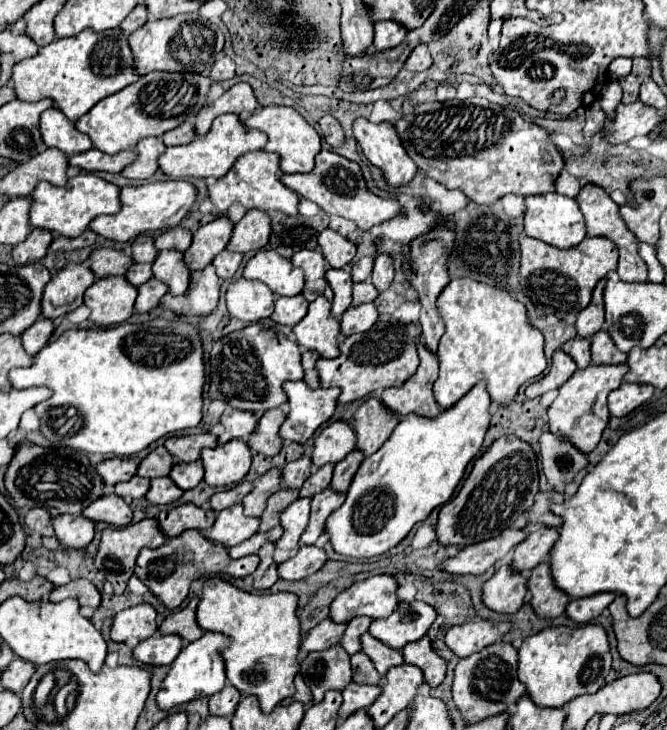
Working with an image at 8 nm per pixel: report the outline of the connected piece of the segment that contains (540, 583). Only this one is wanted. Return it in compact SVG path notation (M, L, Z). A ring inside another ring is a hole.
M543 562L535 566L527 578L527 590L529 590L529 604L537 618L557 618L565 612L565 606L569 598L555 588L551 582L551 570L549 564Z

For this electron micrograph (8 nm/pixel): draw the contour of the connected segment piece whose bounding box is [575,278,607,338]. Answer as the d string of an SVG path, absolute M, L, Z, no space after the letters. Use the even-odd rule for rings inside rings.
M605 278L595 286L593 290L593 298L591 304L579 312L577 322L575 322L575 330L577 336L581 338L591 338L595 332L599 332L603 328L603 318L605 318L605 310L603 310L603 288L605 288Z

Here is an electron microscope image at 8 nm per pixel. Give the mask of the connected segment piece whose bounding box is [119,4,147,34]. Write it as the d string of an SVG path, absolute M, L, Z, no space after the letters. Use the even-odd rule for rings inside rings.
M139 4L139 6L135 6L135 8L131 10L131 14L119 24L119 28L121 28L123 32L131 34L131 32L135 32L139 26L143 26L145 22L147 22L147 8L145 8L143 4Z

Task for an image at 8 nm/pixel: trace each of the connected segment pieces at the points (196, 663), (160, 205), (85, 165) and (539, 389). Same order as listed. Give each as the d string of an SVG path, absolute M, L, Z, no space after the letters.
M205 632L193 644L185 644L183 650L179 652L179 656L175 658L175 662L171 664L169 674L165 676L165 680L157 692L155 700L157 700L159 710L171 710L185 702L219 692L225 686L225 664L223 664L223 658L219 656L219 648L225 646L227 642L229 642L229 638L225 638L223 634Z
M165 180L165 182L149 182L143 186L123 186L121 188L121 210L113 216L97 216L89 228L107 240L127 242L145 232L157 232L179 226L181 218L189 212L195 202L195 186L183 180Z
M91 148L87 152L73 154L67 162L69 162L69 166L77 166L85 172L121 172L133 160L135 160L133 150L125 150L125 152L117 152L117 154L109 156L109 154L99 152L97 148Z
M555 350L555 354L553 354L553 366L551 366L549 374L543 376L543 378L539 378L537 382L529 384L527 390L525 390L525 396L527 398L537 398L537 396L541 396L541 394L545 394L549 390L559 388L561 384L565 384L571 378L571 374L575 370L577 370L577 366L575 366L573 358L569 358L569 354L565 354L563 350Z

